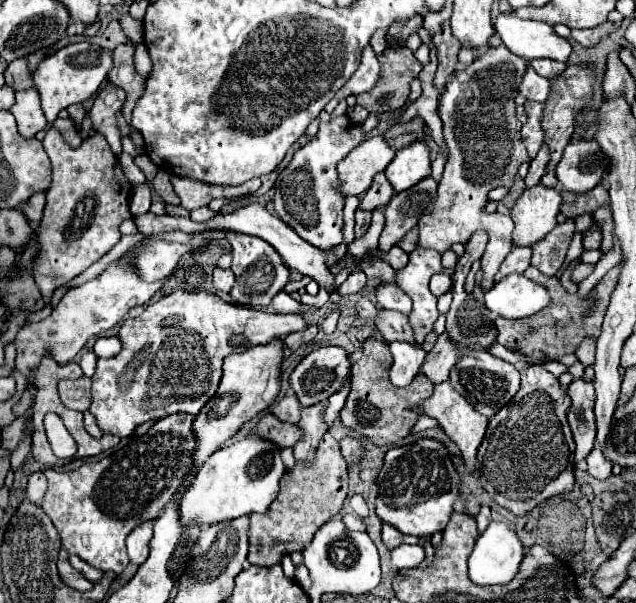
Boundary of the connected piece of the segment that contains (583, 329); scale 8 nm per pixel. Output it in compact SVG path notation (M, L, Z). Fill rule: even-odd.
M620 265L612 267L604 279L594 287L596 295L598 295L598 303L592 307L592 299L588 301L578 301L576 295L570 295L556 277L544 277L536 267L528 267L524 271L524 277L530 277L532 281L538 281L540 285L546 285L548 293L550 293L550 305L530 317L524 317L524 319L504 319L504 317L498 317L494 323L496 323L496 329L498 329L498 343L512 349L512 351L520 351L522 355L528 355L528 357L534 357L538 361L552 361L556 357L562 357L566 353L574 353L576 347L580 345L580 341L588 335L588 337L594 337L598 339L600 335L600 325L602 325L602 319L604 319L604 313L606 313L606 307L608 307L608 299L610 299L610 293L614 291L616 287L616 281L618 281L618 275L620 275Z

